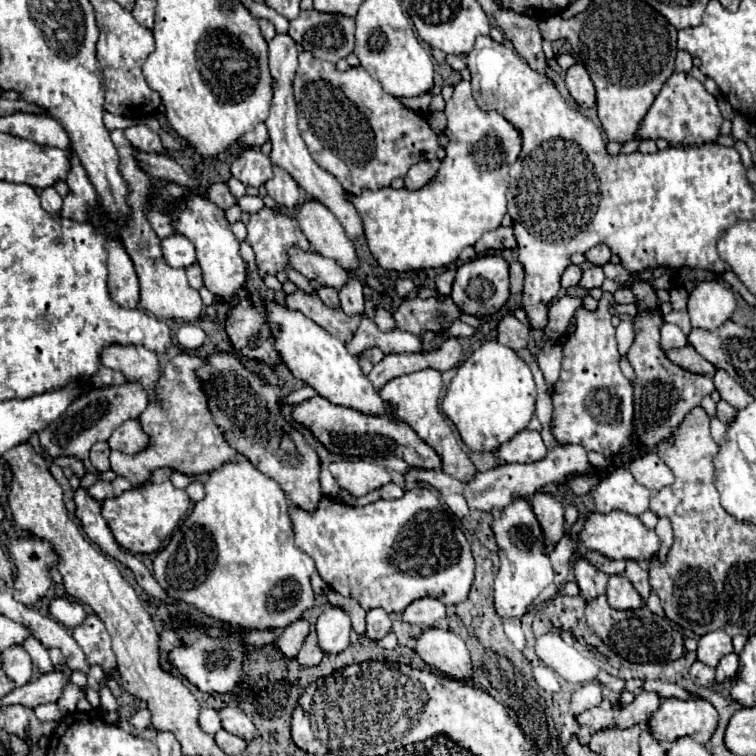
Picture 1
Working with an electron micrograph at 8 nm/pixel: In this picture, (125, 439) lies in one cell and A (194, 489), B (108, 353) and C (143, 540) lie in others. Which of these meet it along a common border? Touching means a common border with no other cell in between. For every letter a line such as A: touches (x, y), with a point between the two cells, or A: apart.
A: apart
B: apart
C: apart

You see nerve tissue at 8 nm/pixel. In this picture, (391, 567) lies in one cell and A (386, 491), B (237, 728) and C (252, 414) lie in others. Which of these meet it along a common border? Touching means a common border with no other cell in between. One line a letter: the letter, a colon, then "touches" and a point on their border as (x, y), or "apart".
A: touches (394, 498)
B: apart
C: touches (307, 510)

